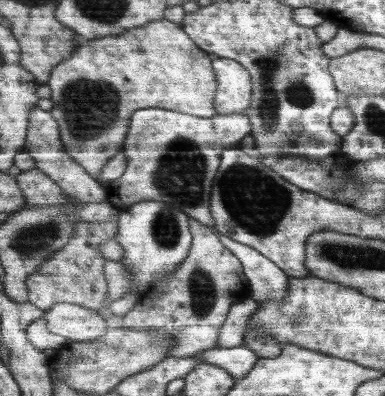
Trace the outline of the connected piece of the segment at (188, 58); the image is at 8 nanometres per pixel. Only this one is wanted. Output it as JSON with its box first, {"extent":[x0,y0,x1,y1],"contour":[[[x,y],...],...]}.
{"extent":[46,19,219,186],"contour":[[[162,19],[119,36],[85,40],[71,57],[55,66],[46,84],[51,89],[50,99],[54,103],[50,114],[59,126],[65,151],[100,185],[106,186],[107,183],[100,180],[100,171],[123,150],[130,132],[132,112],[140,108],[156,108],[210,118],[215,115],[214,97],[219,83],[209,53],[196,46],[180,25]]]}

